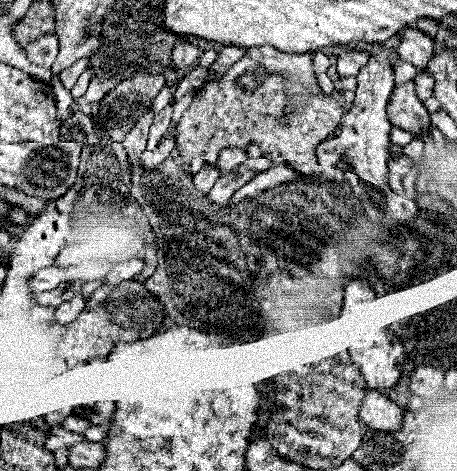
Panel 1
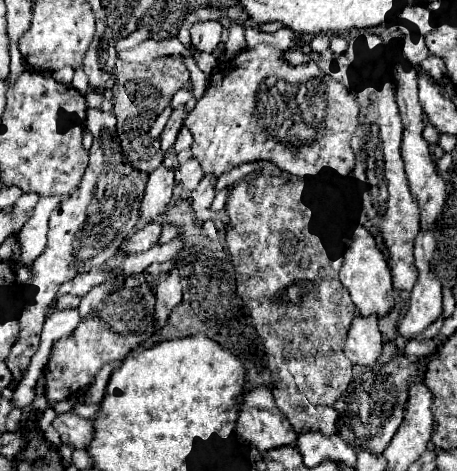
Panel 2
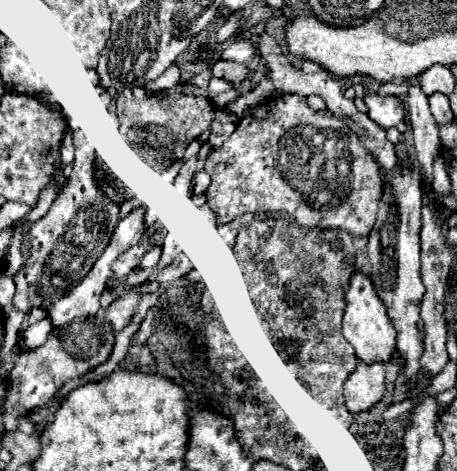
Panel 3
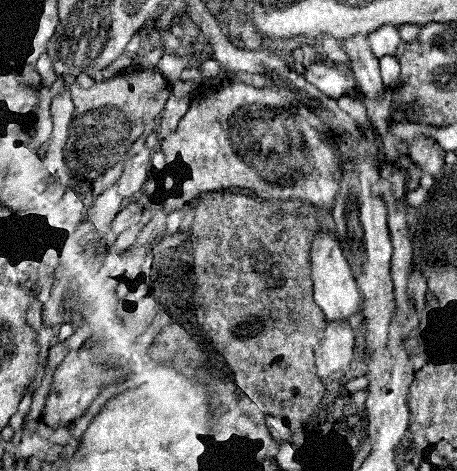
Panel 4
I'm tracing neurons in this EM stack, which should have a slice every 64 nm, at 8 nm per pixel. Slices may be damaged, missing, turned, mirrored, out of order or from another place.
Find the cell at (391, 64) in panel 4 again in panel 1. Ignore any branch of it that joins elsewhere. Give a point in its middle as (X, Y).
(403, 73)

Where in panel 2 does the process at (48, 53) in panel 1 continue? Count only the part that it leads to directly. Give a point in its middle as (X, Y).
(80, 82)

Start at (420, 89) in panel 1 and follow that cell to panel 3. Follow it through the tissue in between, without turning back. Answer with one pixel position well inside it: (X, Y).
(450, 135)

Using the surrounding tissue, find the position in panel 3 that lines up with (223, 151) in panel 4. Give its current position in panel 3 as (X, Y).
(270, 172)

